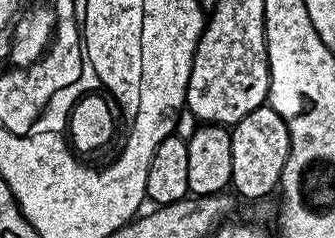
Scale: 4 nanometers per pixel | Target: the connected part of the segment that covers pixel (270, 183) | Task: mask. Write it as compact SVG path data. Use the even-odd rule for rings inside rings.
M264 104L256 111L244 115L237 125L233 126L230 142L232 143L232 189L242 197L266 197L279 188L284 171L284 163L288 163L290 140L288 127L280 115Z

